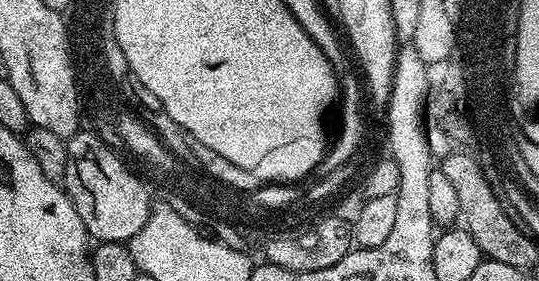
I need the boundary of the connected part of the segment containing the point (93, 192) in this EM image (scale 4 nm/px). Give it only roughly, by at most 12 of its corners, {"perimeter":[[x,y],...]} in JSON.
{"perimeter":[[98,133],[67,139],[63,189],[89,239],[127,244],[149,187]]}

